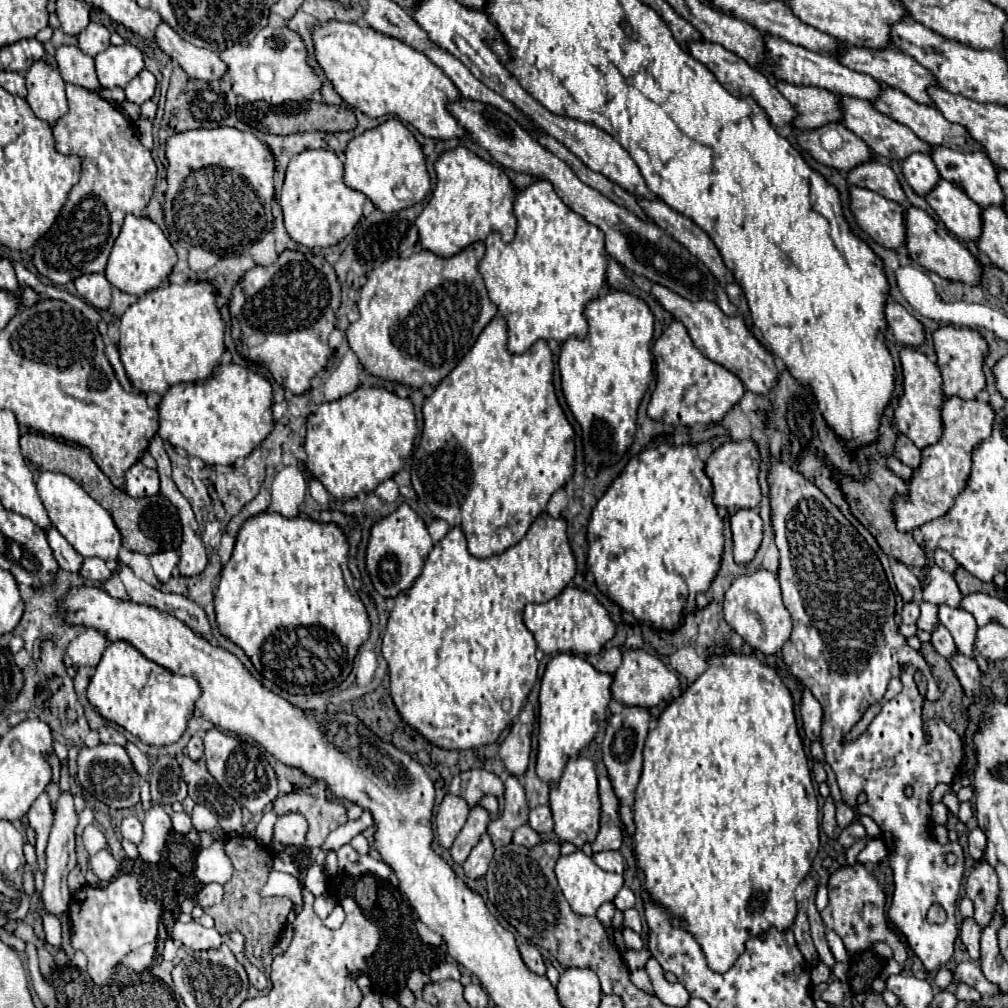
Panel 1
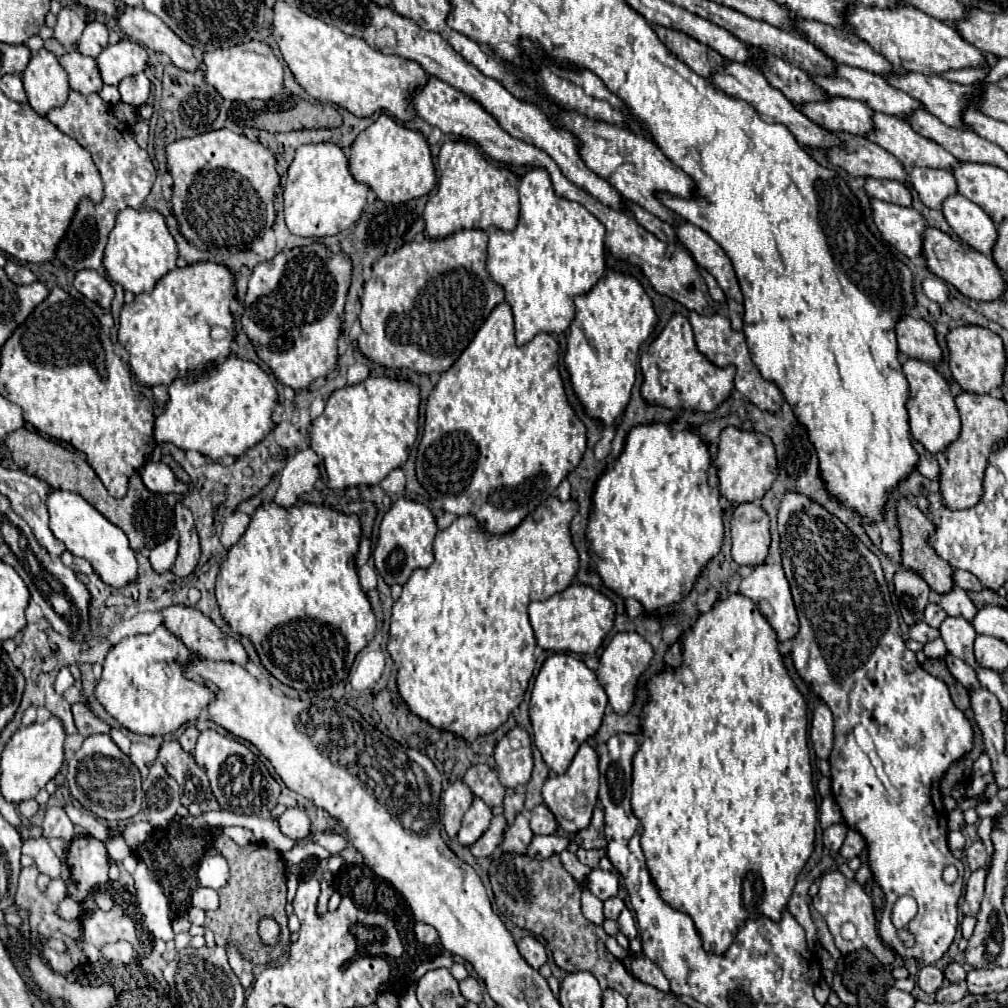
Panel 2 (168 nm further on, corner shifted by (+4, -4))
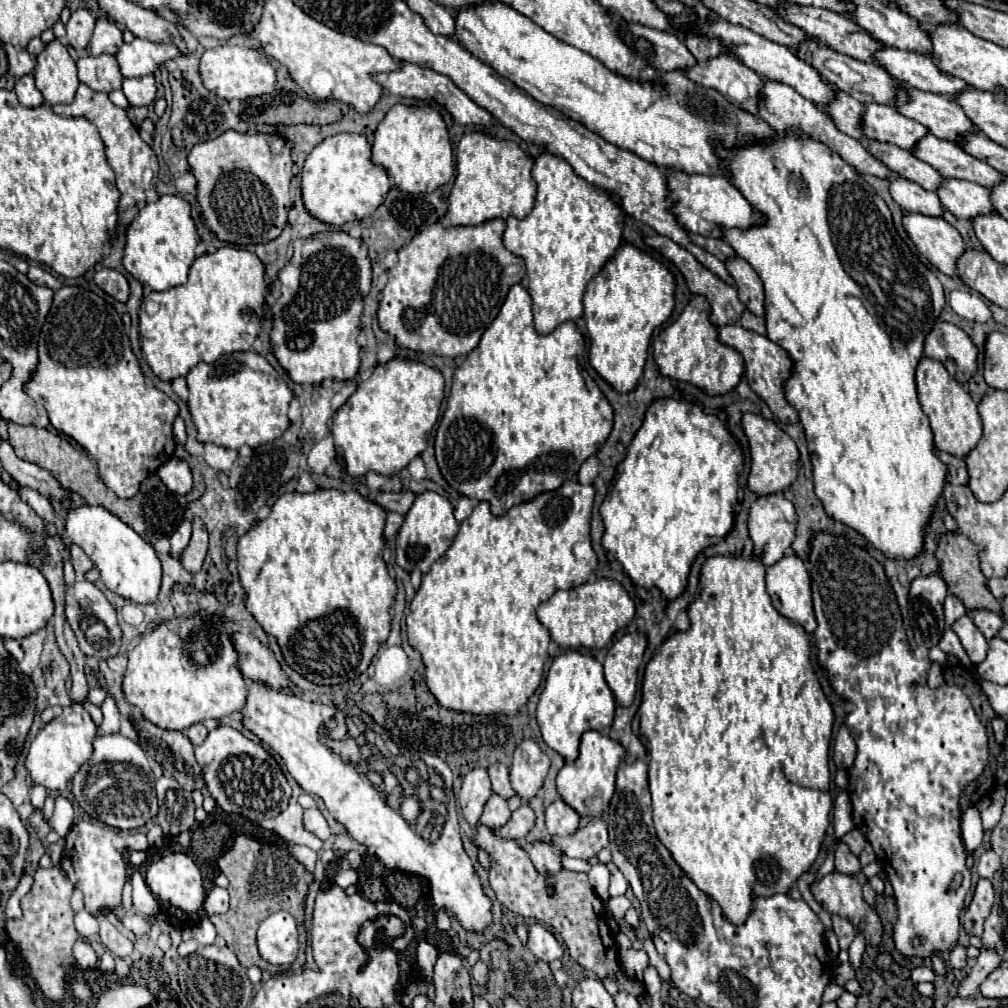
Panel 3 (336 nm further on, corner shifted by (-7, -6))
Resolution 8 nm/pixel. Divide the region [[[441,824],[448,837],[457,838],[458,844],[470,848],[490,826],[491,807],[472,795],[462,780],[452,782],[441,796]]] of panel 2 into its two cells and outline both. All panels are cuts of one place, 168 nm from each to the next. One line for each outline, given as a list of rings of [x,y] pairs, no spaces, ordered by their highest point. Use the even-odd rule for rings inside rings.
[[[462,780],[452,782],[452,785],[443,790],[441,824],[448,837],[457,838],[463,816],[474,799]]]
[[[475,798],[461,821],[457,834],[458,844],[470,848],[486,832],[492,818],[491,807],[488,807],[482,799]]]

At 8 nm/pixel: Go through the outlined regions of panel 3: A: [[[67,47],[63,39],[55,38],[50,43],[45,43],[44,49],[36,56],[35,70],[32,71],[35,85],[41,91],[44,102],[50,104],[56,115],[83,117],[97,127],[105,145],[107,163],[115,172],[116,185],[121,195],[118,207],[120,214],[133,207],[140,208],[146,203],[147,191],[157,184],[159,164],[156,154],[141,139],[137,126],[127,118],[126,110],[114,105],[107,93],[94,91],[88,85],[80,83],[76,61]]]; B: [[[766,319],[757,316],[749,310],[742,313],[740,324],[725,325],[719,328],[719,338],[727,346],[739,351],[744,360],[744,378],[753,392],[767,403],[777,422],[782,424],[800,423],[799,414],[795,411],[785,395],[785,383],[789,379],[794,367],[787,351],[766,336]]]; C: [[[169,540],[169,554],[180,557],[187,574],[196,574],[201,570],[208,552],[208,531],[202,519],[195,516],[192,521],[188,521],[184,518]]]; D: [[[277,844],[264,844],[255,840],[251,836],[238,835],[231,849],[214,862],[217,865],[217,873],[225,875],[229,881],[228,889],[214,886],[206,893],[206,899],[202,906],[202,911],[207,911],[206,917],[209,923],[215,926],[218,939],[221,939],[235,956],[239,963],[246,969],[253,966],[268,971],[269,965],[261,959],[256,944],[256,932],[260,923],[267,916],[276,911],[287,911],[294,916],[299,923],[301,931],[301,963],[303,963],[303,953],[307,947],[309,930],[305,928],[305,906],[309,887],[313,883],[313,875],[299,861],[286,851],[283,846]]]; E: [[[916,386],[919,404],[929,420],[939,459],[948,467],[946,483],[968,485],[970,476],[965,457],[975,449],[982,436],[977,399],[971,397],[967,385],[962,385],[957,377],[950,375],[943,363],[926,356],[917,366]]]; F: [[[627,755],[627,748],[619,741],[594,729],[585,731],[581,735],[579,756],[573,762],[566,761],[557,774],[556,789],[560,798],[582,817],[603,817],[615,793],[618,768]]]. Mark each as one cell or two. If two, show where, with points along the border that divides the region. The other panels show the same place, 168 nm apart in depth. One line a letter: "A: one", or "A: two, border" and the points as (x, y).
A: two, border (80, 83), (74, 92), (74, 97), (69, 102), (56, 103), (51, 106)
B: two, border (739, 325), (752, 330), (765, 335)
C: two, border (192, 521), (189, 540), (182, 549), (180, 556)
D: two, border (228, 889), (228, 909), (224, 913), (214, 914), (208, 919)
E: two, border (938, 452), (945, 451), (964, 458)
F: one

